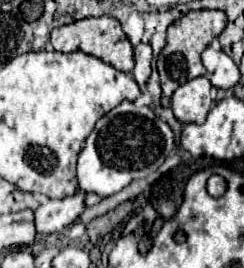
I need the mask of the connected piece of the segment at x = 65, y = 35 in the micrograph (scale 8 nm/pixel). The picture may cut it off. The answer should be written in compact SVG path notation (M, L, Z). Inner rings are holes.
M100 16L100 18L84 18L84 20L76 20L72 24L60 26L52 30L52 38L50 44L54 46L54 50L58 52L76 52L82 50L86 54L92 54L108 64L112 64L116 70L120 72L130 72L134 68L134 56L132 56L132 44L126 38L126 34L122 32L122 26L108 16Z

